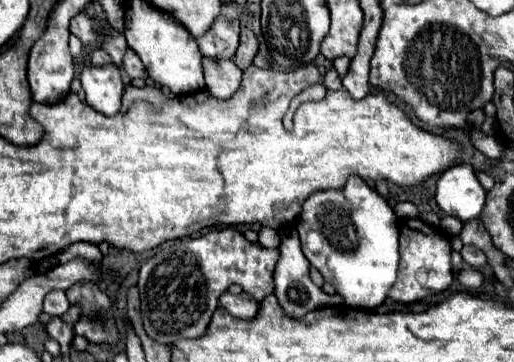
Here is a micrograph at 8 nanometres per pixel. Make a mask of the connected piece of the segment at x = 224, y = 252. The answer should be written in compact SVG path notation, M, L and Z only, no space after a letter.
M231 228L211 230L199 238L183 238L159 246L157 252L143 262L137 282L145 332L149 338L163 344L203 336L203 328L207 328L211 314L217 308L219 294L231 284L239 284L257 302L267 294L273 294L273 270L277 260L277 248L269 250L251 244L243 234Z

